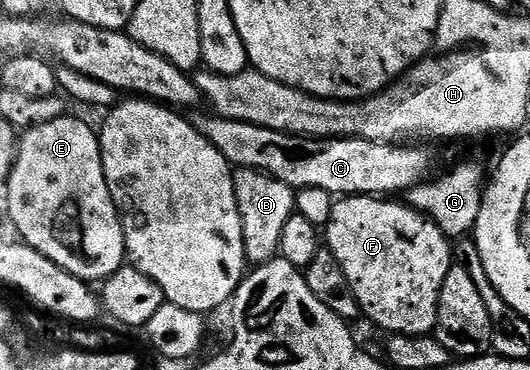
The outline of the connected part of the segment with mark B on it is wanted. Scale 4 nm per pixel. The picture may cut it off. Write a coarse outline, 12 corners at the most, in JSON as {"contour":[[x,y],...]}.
{"contour":[[256,169],[233,176],[248,262],[279,257],[296,190]]}

